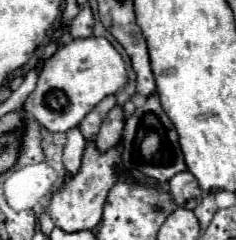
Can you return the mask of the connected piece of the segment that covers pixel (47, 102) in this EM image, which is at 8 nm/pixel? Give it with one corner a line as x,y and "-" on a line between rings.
106,38
68,40
52,58
46,60
34,92
26,98
26,112
36,118
50,132
68,132
76,128
82,118
100,104
106,96
116,94
128,84
126,62
122,54

